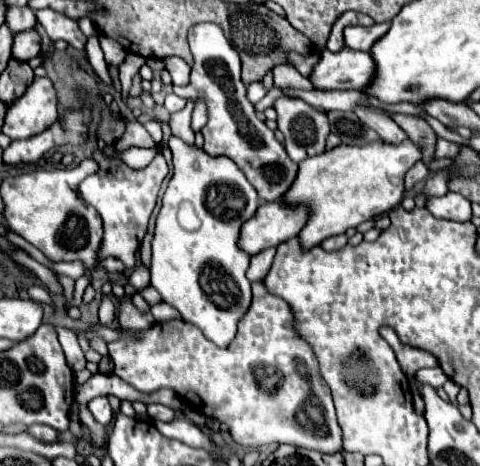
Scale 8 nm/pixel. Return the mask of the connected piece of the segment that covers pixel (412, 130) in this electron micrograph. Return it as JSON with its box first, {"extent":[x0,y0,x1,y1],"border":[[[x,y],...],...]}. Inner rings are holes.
{"extent":[391,113,437,163],"border":[[[393,113],[391,119],[417,143],[421,143],[425,155],[423,155],[423,161],[429,163],[433,159],[433,153],[435,153],[435,143],[437,143],[437,137],[435,137],[435,131],[419,117],[413,117],[413,115],[399,115],[399,113]]]}

